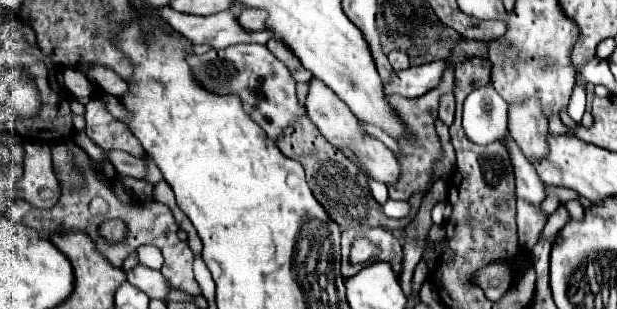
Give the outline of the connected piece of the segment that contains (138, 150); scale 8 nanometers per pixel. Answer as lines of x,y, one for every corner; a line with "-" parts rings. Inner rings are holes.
92,96
90,102
86,104
86,134
90,140
94,140
104,152
108,150
124,150
136,158
144,156
144,150
140,142
128,132
126,124
114,118
114,128
112,128
112,116
106,112
104,102
100,96

